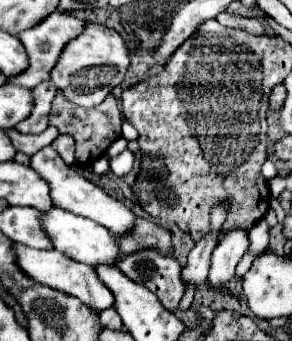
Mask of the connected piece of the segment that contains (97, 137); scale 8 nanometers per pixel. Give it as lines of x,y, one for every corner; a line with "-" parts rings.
60,93
54,97
52,109
50,109
50,125
58,127
60,133
68,133
76,139
76,163
78,165
90,165
94,163
98,157
102,157
108,147
122,135
120,127
122,127
122,113
118,109
118,103
112,95
108,95
98,107
92,109
84,109
78,107
74,103
70,103
68,99
64,99

